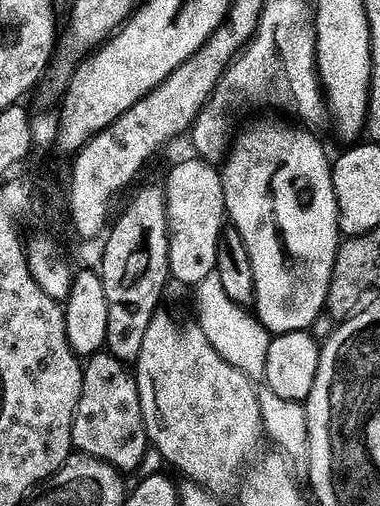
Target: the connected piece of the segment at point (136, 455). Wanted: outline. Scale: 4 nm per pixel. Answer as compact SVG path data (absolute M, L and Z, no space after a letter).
M103 350L85 361L82 393L72 426L74 447L83 456L94 456L123 474L134 472L151 447L141 413L135 373L125 363Z

